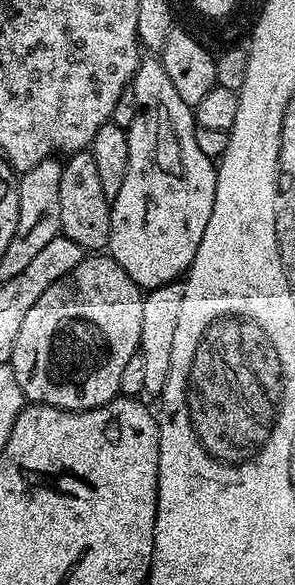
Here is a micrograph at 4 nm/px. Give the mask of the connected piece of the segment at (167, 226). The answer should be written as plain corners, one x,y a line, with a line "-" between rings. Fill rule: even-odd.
149,55
138,62
130,91
135,104
135,118
126,130
128,137
128,165
122,188
112,200
111,229
108,250
110,256
136,281
138,287
150,291
178,280
193,263
199,242
210,220
217,188
214,160
199,153
195,142
197,132
193,110
176,92
175,85
163,69
160,58

